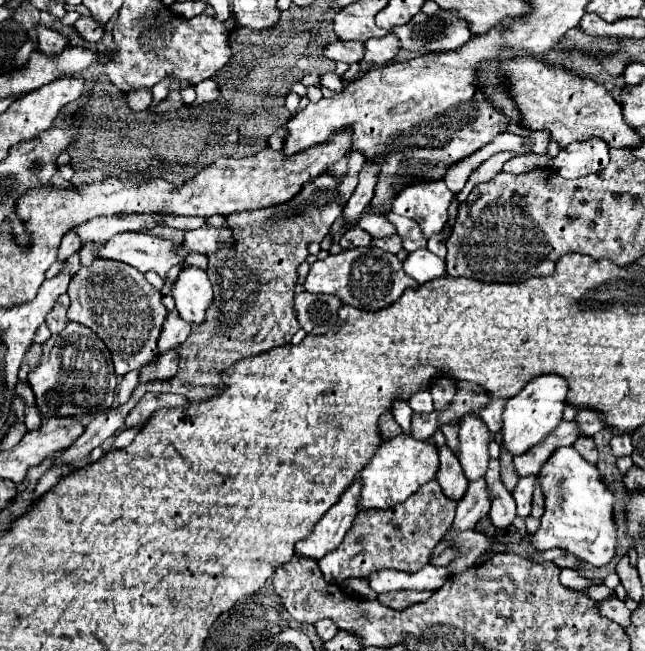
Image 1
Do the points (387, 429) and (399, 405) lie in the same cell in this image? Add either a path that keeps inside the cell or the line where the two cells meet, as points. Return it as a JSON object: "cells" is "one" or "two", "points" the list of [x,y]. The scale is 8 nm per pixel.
{"cells":"two","points":[[391,413],[391,415],[395,418],[396,422],[398,422],[399,426],[403,430],[403,434]]}

